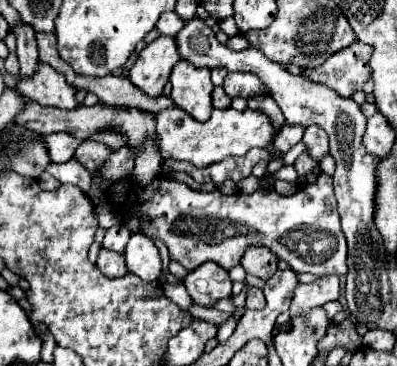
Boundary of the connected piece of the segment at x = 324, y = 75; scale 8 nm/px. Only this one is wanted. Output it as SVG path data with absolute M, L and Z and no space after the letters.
M356 41L352 47L338 51L324 65L314 69L304 69L304 75L312 83L330 87L342 97L352 97L354 91L360 91L362 85L370 79L368 59L372 57L372 47Z

